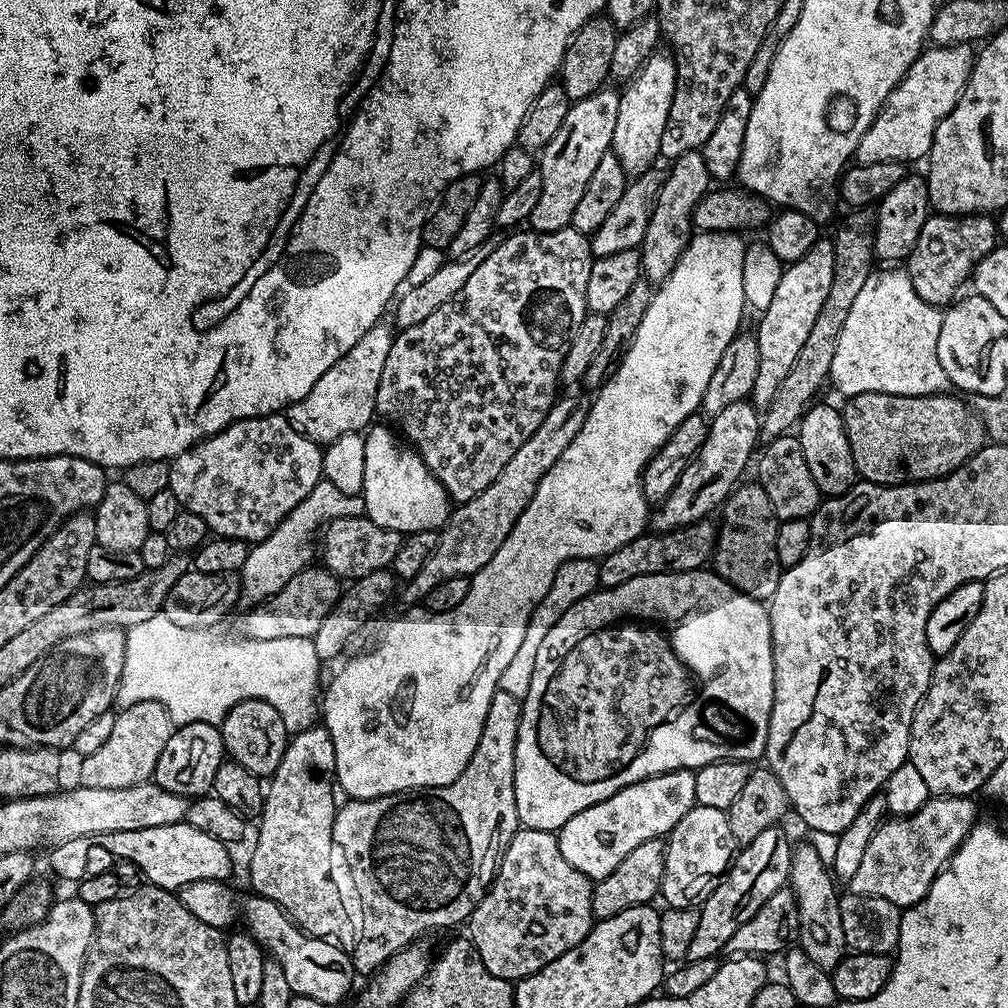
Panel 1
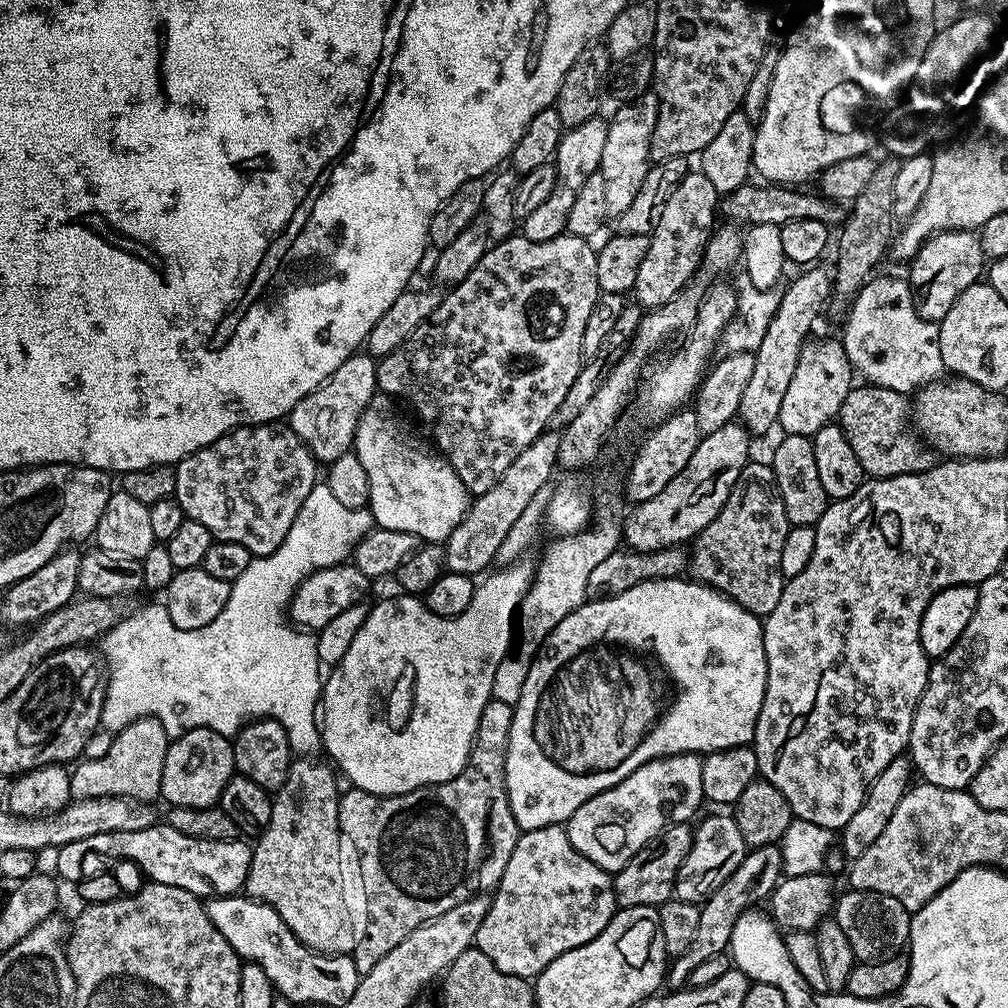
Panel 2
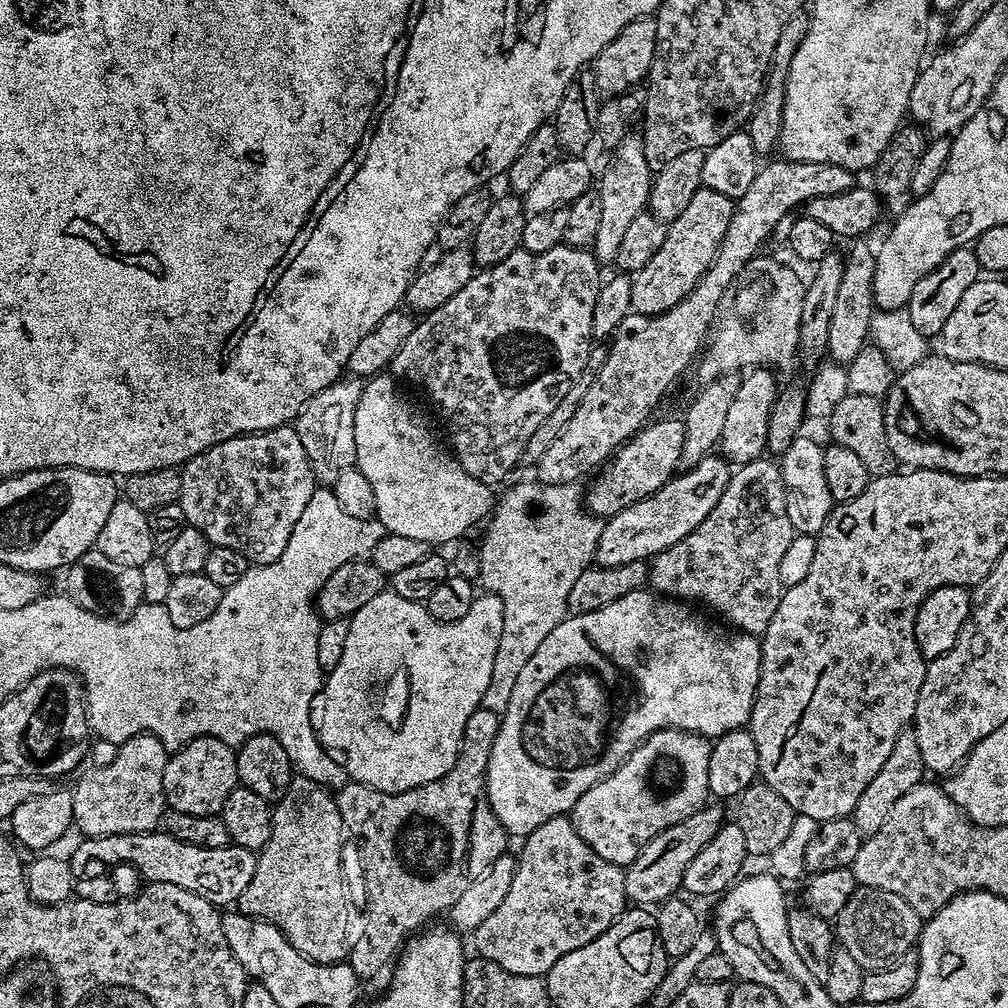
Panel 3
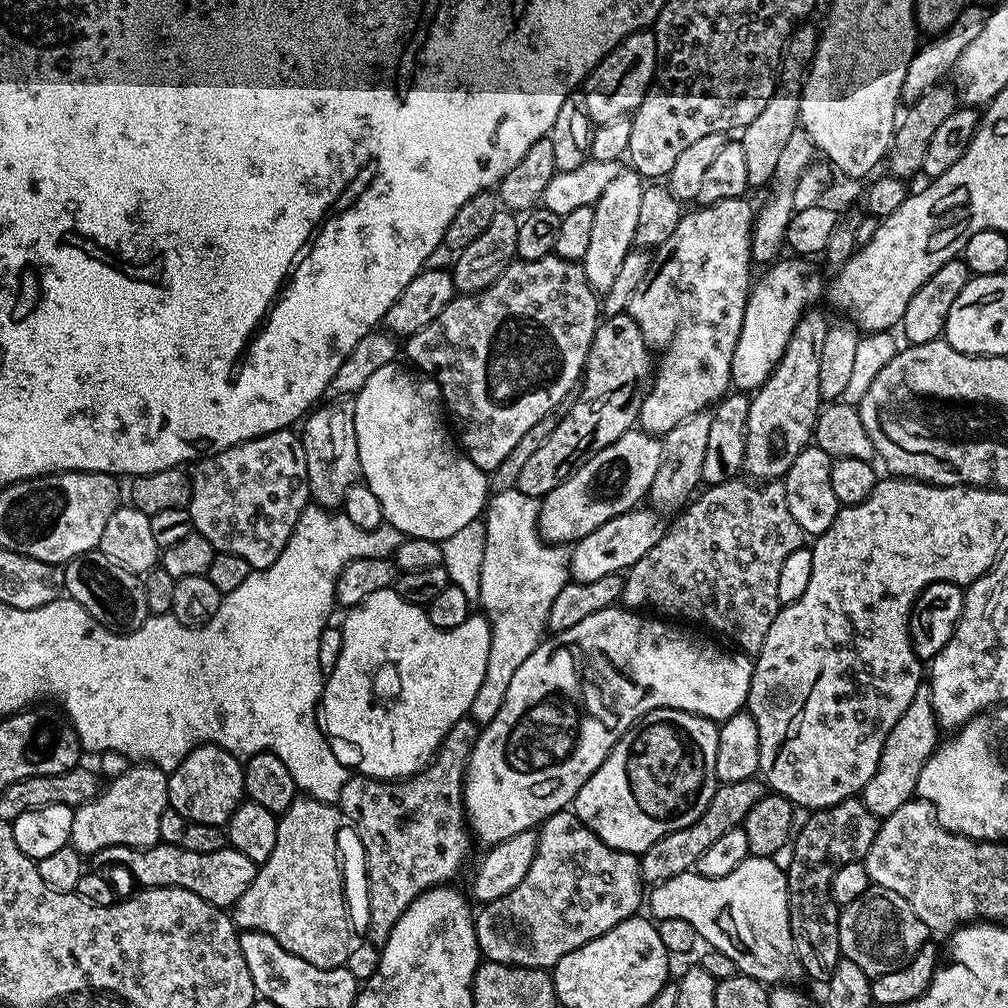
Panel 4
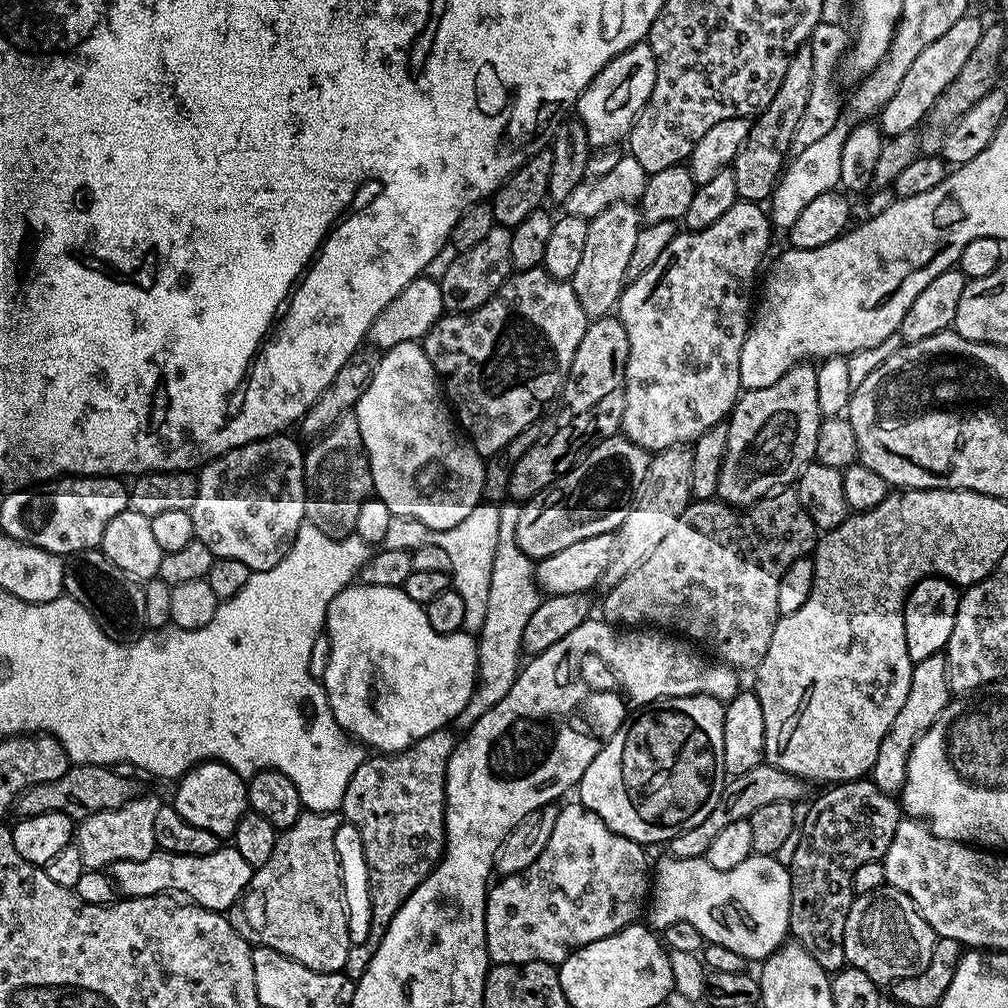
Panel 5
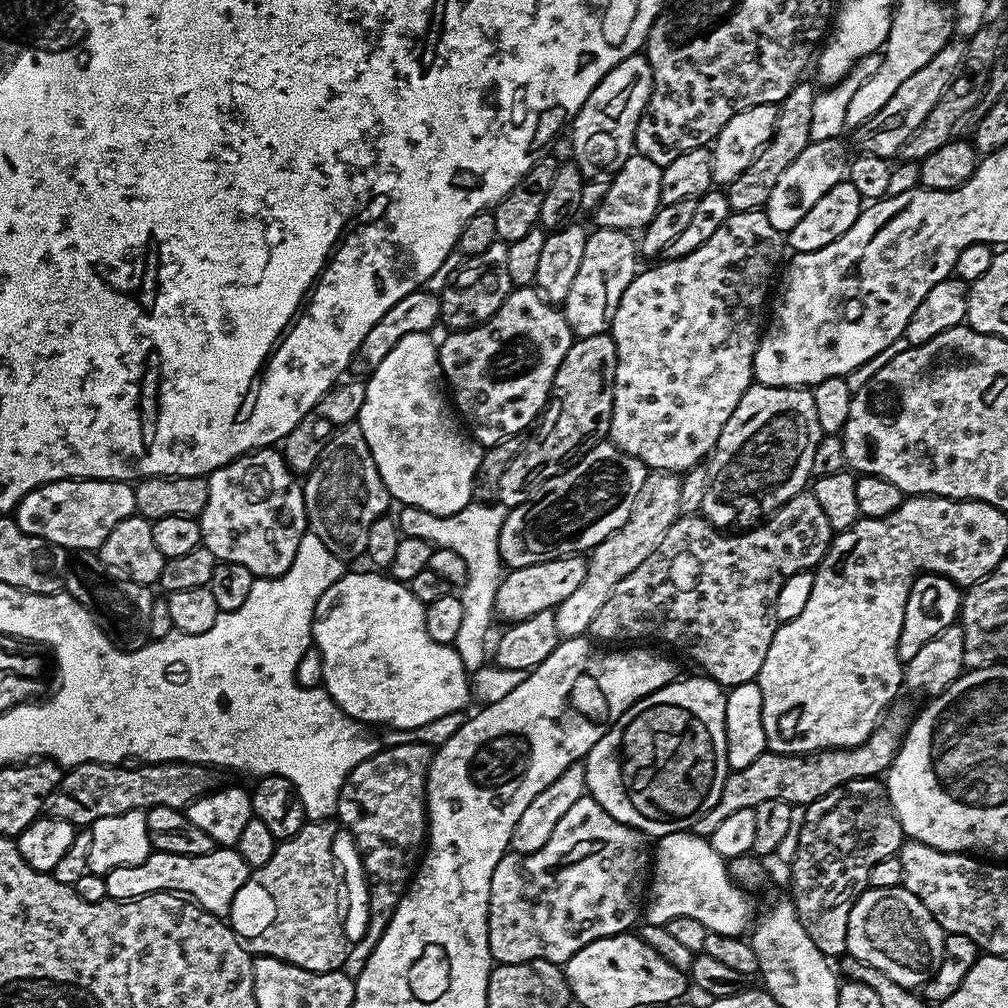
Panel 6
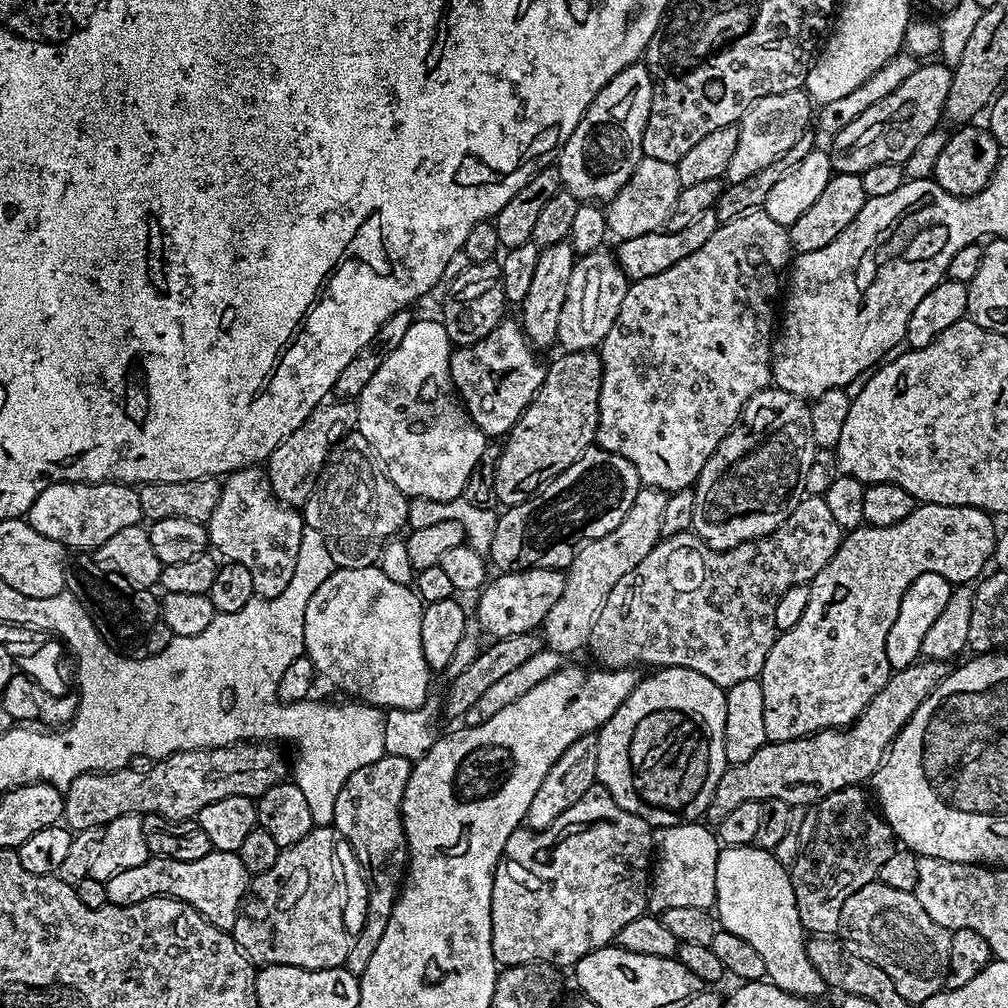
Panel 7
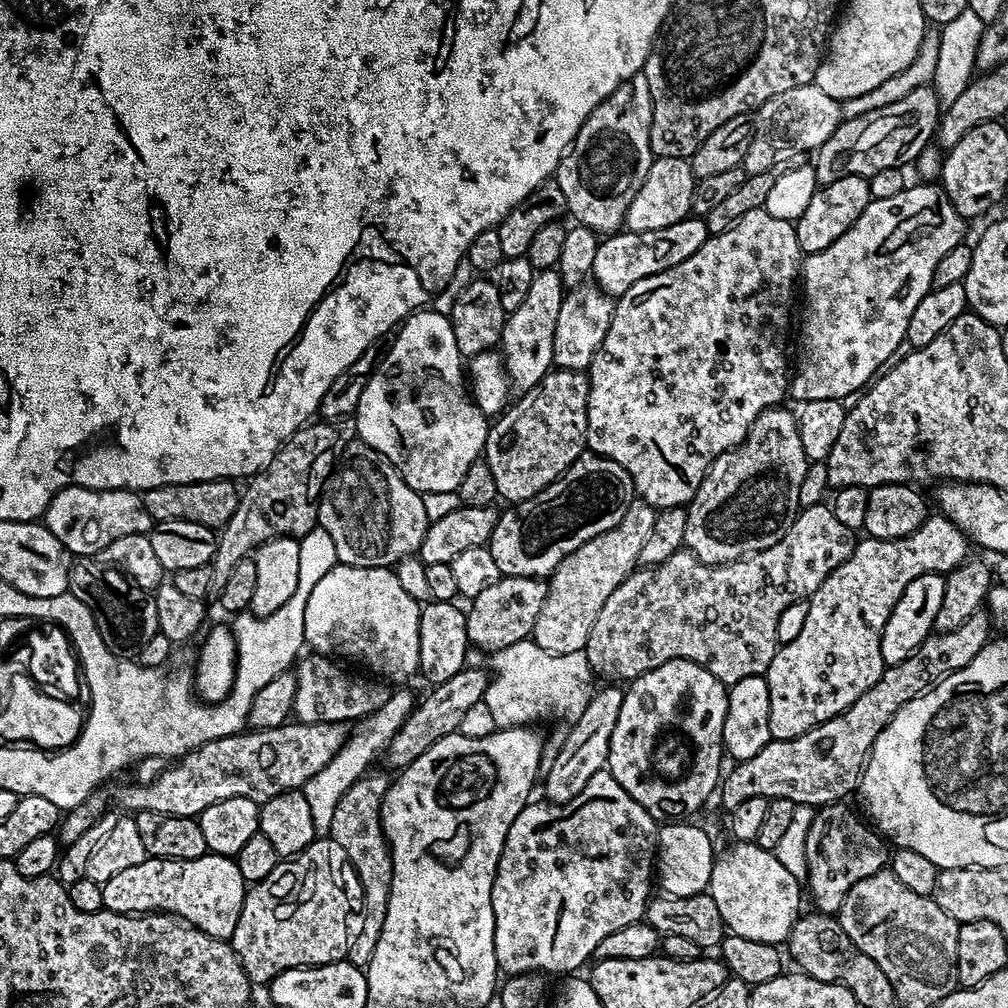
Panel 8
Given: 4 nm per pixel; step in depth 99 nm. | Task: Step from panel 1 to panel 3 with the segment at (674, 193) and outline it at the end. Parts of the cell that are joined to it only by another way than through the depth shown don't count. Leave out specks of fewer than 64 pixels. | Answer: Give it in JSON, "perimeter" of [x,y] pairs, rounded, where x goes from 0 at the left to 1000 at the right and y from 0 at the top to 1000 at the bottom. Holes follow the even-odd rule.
{"perimeter":[[[695,185],[690,189],[688,196],[685,196],[685,200],[681,203],[681,208],[677,208],[677,212],[673,212],[673,216],[663,222],[663,231],[657,244],[653,244],[653,252],[649,252],[645,260],[641,260],[636,270],[627,274],[627,309],[642,313],[656,313],[661,308],[669,305],[676,296],[687,291],[688,284],[694,281],[694,277],[712,252],[714,241],[720,232],[720,224],[724,224],[727,205],[728,199],[720,192],[712,192],[712,188]]]}

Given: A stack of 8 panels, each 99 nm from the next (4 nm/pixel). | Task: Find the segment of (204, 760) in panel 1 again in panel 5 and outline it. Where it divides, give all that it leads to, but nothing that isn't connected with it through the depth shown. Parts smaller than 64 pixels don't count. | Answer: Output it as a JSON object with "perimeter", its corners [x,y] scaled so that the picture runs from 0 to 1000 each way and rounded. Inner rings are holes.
{"perimeter":[[[204,754],[200,758],[193,758],[184,770],[178,771],[175,780],[173,800],[177,808],[181,808],[185,815],[200,819],[200,823],[208,823],[208,827],[213,829],[228,831],[234,825],[242,807],[247,805],[243,771],[228,764],[228,760],[218,754]]]}

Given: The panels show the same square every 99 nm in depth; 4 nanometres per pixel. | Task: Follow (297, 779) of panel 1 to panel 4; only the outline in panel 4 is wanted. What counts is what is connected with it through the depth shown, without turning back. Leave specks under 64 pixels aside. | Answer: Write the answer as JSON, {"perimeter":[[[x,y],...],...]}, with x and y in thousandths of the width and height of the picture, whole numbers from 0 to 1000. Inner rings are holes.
{"perimeter":[[[301,788],[295,789],[294,795],[284,805],[277,807],[276,835],[272,835],[272,844],[268,847],[268,851],[264,851],[262,857],[255,860],[252,875],[243,883],[240,891],[234,893],[229,902],[228,908],[235,922],[268,927],[268,931],[272,931],[276,938],[316,960],[339,960],[344,957],[351,939],[351,932],[349,933],[349,913],[345,910],[345,893],[341,890],[341,869],[337,866],[337,813],[339,814],[339,807],[333,798],[324,798]]]}

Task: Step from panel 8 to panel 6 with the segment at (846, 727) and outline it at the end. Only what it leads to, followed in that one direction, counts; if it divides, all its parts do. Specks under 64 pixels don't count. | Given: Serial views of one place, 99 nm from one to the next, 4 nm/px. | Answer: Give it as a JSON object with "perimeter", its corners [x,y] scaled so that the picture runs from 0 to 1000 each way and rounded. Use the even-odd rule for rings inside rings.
{"perimeter":[[[890,696],[873,712],[873,717],[850,742],[821,742],[818,746],[804,746],[800,750],[777,750],[775,746],[759,745],[744,760],[731,766],[723,765],[720,776],[716,780],[716,788],[712,788],[712,796],[700,804],[696,812],[692,812],[689,819],[691,829],[704,830],[708,827],[708,819],[712,819],[732,804],[750,802],[752,796],[764,796],[764,792],[772,792],[787,800],[801,800],[812,792],[823,788],[831,780],[848,774],[863,774],[880,767],[885,753],[897,735],[903,717],[903,706],[896,696]]]}

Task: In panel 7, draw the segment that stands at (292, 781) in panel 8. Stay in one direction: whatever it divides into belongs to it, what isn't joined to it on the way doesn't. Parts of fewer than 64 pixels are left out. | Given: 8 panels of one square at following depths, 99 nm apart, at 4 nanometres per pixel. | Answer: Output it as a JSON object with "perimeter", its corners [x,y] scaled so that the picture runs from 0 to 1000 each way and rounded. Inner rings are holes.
{"perimeter":[[[239,736],[219,742],[181,744],[156,754],[145,764],[115,762],[112,766],[86,766],[63,786],[63,813],[72,826],[102,821],[122,810],[154,808],[170,813],[189,813],[208,796],[220,792],[257,792],[268,780],[283,777],[288,758],[270,736]]]}

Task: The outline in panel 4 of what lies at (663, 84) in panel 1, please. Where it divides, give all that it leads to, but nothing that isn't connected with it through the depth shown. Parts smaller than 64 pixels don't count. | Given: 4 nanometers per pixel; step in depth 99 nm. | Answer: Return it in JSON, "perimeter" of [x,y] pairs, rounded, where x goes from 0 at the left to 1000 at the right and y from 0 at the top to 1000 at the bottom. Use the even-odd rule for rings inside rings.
{"perimeter":[[[616,169],[613,177],[609,177],[609,181],[601,185],[601,188],[597,188],[589,204],[589,225],[577,261],[581,276],[592,292],[605,288],[621,252],[628,249],[633,228],[633,208],[637,204],[640,186],[640,180],[632,171]]]}

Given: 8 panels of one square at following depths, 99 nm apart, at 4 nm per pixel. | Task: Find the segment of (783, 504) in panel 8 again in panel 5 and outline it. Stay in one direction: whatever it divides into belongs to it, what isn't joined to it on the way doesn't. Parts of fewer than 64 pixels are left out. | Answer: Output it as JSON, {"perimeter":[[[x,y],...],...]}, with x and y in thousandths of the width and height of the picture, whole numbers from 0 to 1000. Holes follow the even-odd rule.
{"perimeter":[[[799,359],[790,361],[766,383],[741,386],[735,390],[721,418],[720,454],[716,458],[716,470],[712,472],[710,492],[718,499],[737,506],[771,486],[789,481],[795,466],[807,459],[815,416],[812,405],[810,375],[810,365]]]}

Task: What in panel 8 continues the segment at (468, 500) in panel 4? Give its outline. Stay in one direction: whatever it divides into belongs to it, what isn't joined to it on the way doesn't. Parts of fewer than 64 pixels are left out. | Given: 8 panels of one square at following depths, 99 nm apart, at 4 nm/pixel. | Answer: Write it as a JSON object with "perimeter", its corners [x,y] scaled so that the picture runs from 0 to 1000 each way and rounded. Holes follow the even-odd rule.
{"perimeter":[[[414,308],[400,321],[396,322],[392,333],[393,338],[390,336],[386,340],[385,347],[381,351],[381,358],[374,363],[372,371],[367,375],[367,379],[363,379],[363,387],[359,387],[359,395],[355,399],[351,410],[353,432],[371,446],[375,446],[375,450],[383,453],[393,463],[398,474],[412,488],[418,490],[423,488],[451,488],[452,484],[458,478],[458,474],[462,471],[462,466],[466,466],[469,458],[477,455],[486,424],[485,414],[479,413],[476,410],[474,403],[468,398],[465,386],[462,384],[462,369],[458,364],[458,354],[454,347],[454,339],[450,339],[450,327],[448,326],[448,319],[445,314],[435,312],[431,308]]]}

